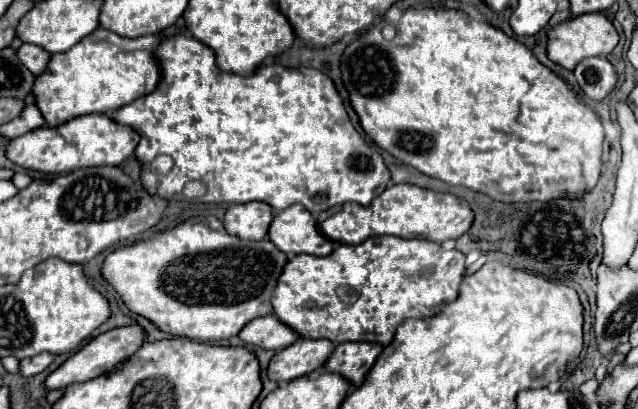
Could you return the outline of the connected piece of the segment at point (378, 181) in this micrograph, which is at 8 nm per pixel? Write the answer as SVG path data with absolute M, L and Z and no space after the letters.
M184 35L168 37L156 55L162 65L162 81L156 91L120 107L112 115L114 121L130 125L140 133L142 139L136 147L136 157L142 163L142 185L152 195L160 195L168 201L188 201L184 199L184 185L200 181L206 185L206 193L190 201L264 201L272 205L274 211L302 203L312 215L318 215L332 205L348 201L370 205L370 201L388 187L390 173L382 155L354 129L338 89L326 73L310 67L288 69L282 65L262 65L258 73L244 77L220 69L208 45Z

